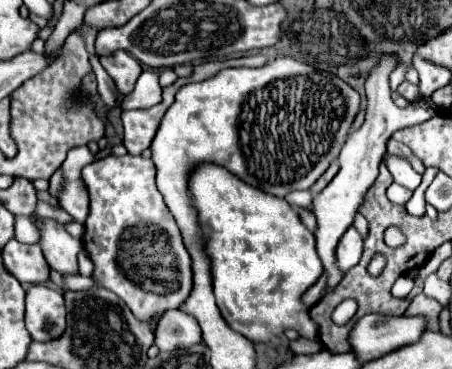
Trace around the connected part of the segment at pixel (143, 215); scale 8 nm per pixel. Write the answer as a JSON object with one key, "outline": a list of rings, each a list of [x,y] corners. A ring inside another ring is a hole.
{"outline":[[[108,155],[100,161],[94,161],[82,169],[82,181],[90,195],[90,215],[86,219],[86,233],[82,237],[84,249],[90,253],[94,261],[94,279],[98,287],[104,287],[116,293],[128,309],[140,319],[148,321],[156,313],[164,313],[166,309],[178,309],[192,289],[192,269],[190,255],[182,243],[180,229],[164,205],[160,191],[156,189],[156,167],[152,159],[134,157],[134,155]],[[150,287],[166,287],[166,293],[156,293]]]}

